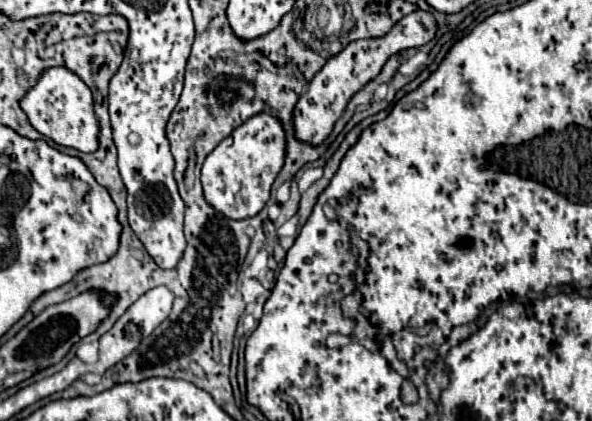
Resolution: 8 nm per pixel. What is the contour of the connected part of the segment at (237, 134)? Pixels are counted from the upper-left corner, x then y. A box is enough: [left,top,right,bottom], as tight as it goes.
[202,114,286,220]

